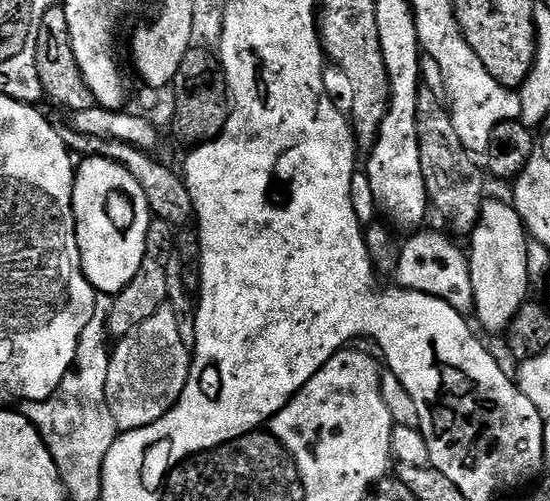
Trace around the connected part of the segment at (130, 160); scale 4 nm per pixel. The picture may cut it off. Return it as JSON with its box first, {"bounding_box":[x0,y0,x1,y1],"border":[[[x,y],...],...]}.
{"bounding_box":[62,128,195,228],"border":[[[67,128],[62,131],[63,143],[72,155],[83,158],[104,158],[113,160],[113,164],[121,164],[141,184],[141,192],[145,192],[145,200],[149,204],[152,215],[160,222],[168,222],[173,228],[180,228],[188,221],[192,221],[195,209],[193,200],[189,196],[187,183],[183,181],[178,173],[175,174],[163,162],[157,162],[151,158],[146,151],[138,150],[131,144],[125,144],[123,140],[112,138],[98,138],[97,136],[86,135],[74,128]]]}

